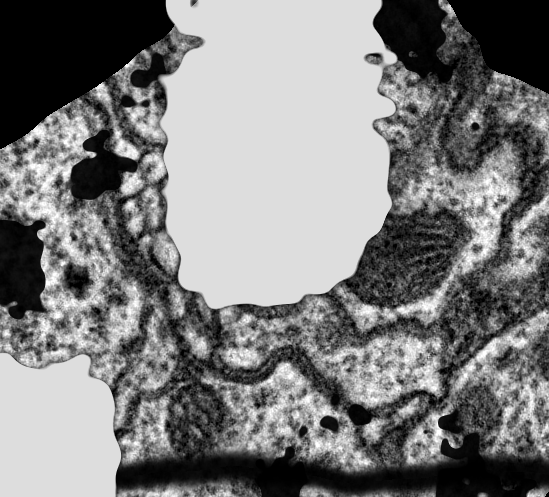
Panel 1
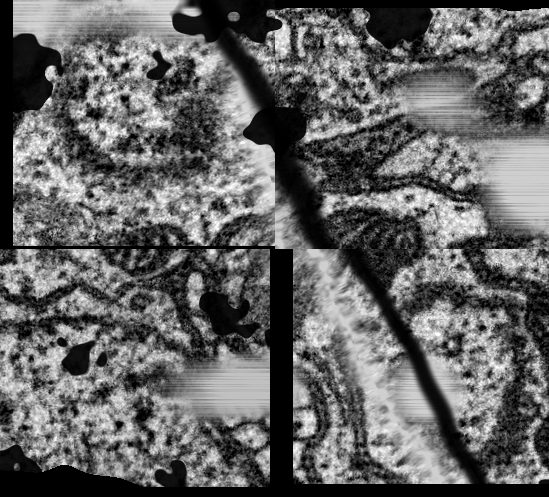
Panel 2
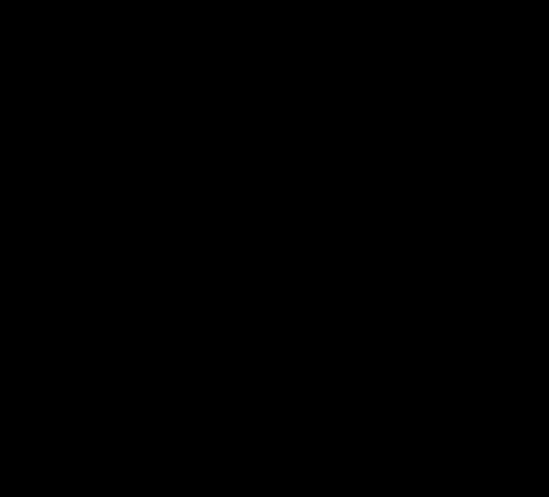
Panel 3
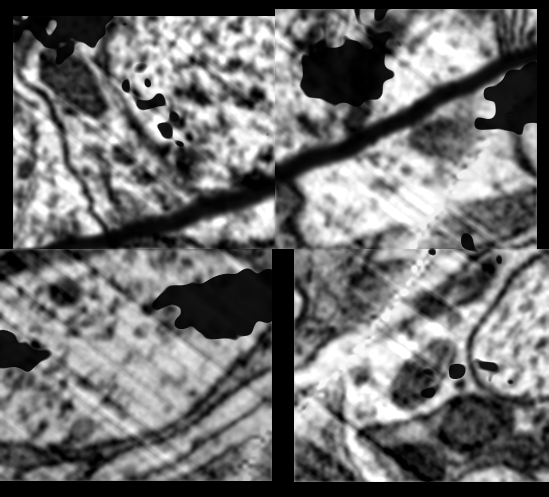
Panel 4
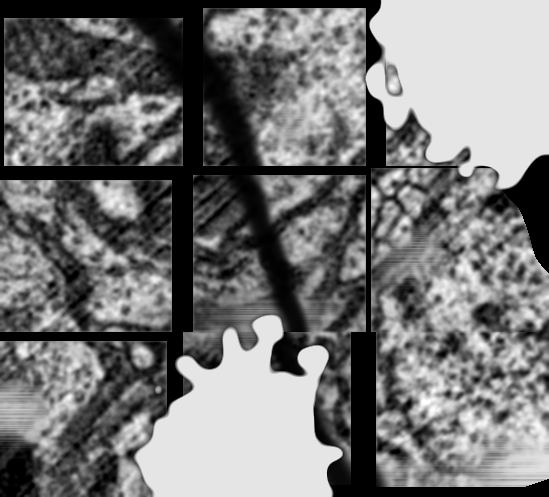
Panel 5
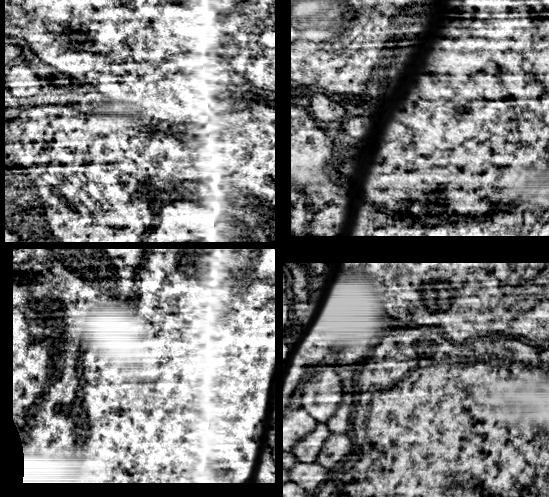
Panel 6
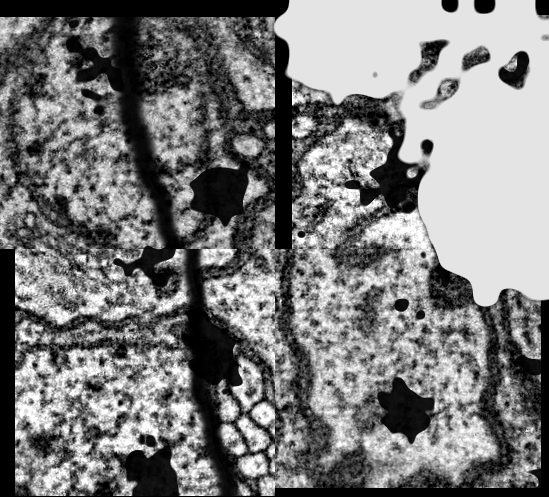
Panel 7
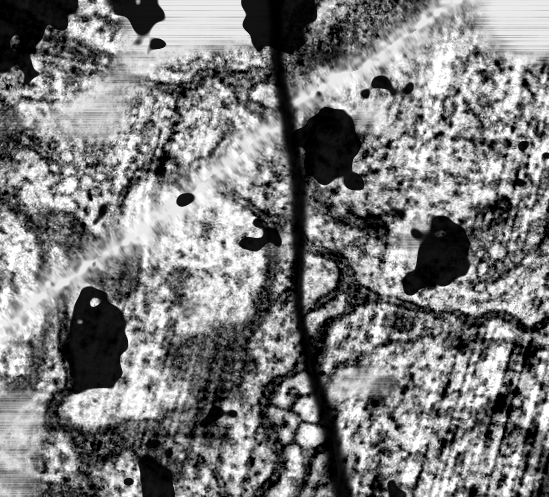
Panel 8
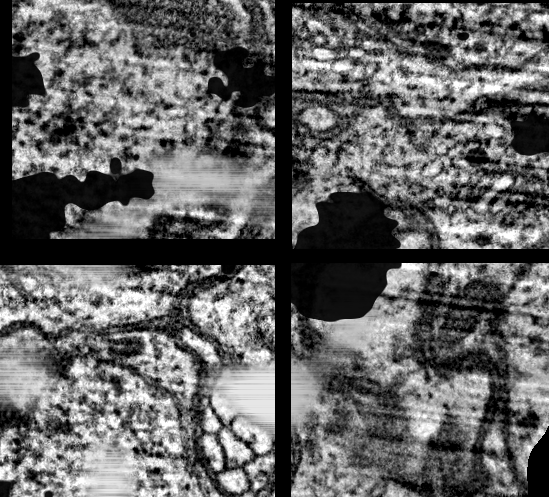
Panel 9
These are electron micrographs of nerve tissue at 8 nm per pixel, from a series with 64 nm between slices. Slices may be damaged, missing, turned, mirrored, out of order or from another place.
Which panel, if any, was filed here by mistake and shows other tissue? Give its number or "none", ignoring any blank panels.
4

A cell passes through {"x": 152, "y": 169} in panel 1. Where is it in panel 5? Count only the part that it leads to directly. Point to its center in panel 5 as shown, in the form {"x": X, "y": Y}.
{"x": 387, "y": 182}

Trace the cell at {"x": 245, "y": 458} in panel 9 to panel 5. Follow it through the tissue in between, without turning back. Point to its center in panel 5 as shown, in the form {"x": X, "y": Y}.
{"x": 390, "y": 213}

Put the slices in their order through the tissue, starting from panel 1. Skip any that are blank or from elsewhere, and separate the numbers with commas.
1, 2, 5, 6, 7, 8, 9

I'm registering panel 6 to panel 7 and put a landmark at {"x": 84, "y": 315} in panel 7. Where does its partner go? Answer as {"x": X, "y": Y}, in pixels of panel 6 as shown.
{"x": 519, "y": 334}

